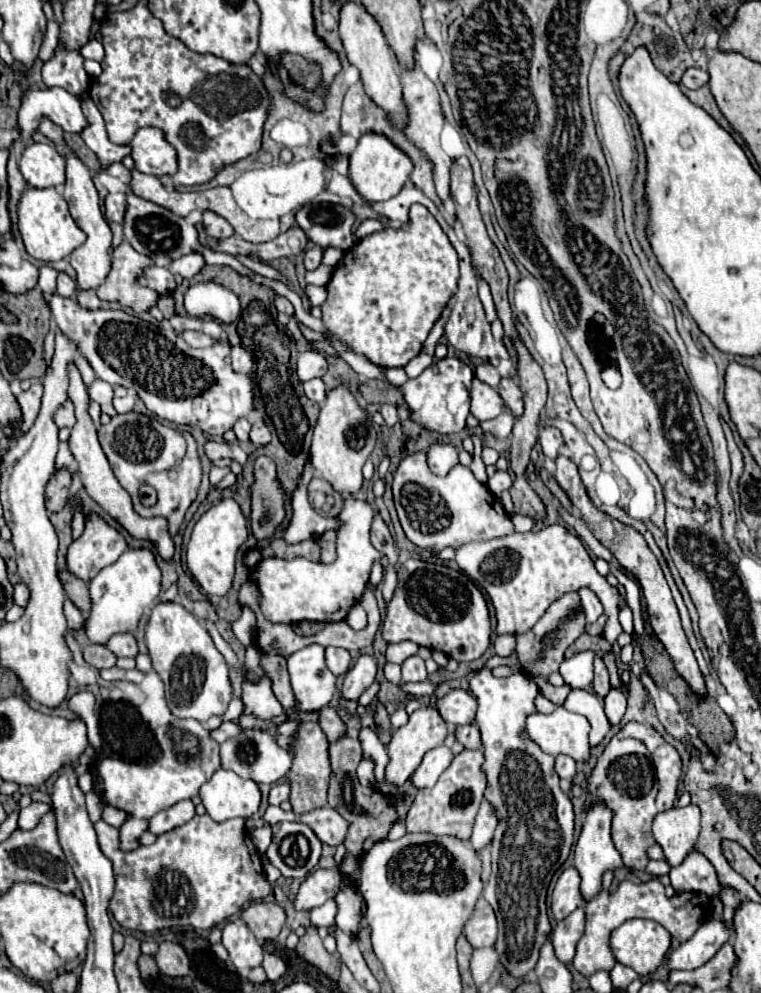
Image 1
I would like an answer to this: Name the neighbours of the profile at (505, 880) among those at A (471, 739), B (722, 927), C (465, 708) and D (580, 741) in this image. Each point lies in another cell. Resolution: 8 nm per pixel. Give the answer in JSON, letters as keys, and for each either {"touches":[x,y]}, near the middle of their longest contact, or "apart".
{"A":{"touches":[480,734]},"B":"apart","C":{"touches":[477,704]},"D":{"touches":[532,740]}}

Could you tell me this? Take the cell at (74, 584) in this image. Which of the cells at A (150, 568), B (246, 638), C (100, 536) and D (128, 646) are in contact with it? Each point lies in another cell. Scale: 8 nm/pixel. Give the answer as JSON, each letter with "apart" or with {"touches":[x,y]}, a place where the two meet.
{"A":{"touches":[89,597]},"B":"apart","C":{"touches":[76,576]},"D":"apart"}

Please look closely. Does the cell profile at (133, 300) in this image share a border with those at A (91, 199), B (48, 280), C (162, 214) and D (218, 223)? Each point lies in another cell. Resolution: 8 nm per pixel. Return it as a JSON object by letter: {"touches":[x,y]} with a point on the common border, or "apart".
{"A":{"touches":[108,271]},"B":"apart","C":{"touches":[138,251]},"D":"apart"}

